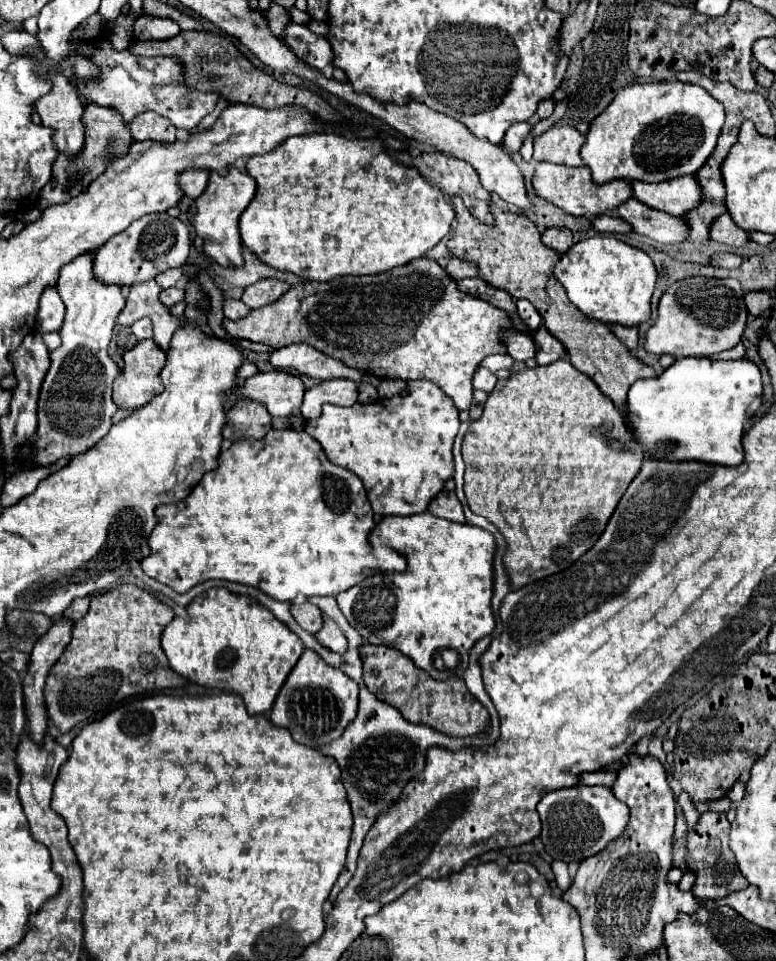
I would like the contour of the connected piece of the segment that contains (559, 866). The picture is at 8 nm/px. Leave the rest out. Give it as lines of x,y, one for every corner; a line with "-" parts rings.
555,860
551,866
553,866
553,874
555,874
555,882
557,882
559,890
565,892
571,886
571,878
569,878
569,872
567,872
567,864
563,860

